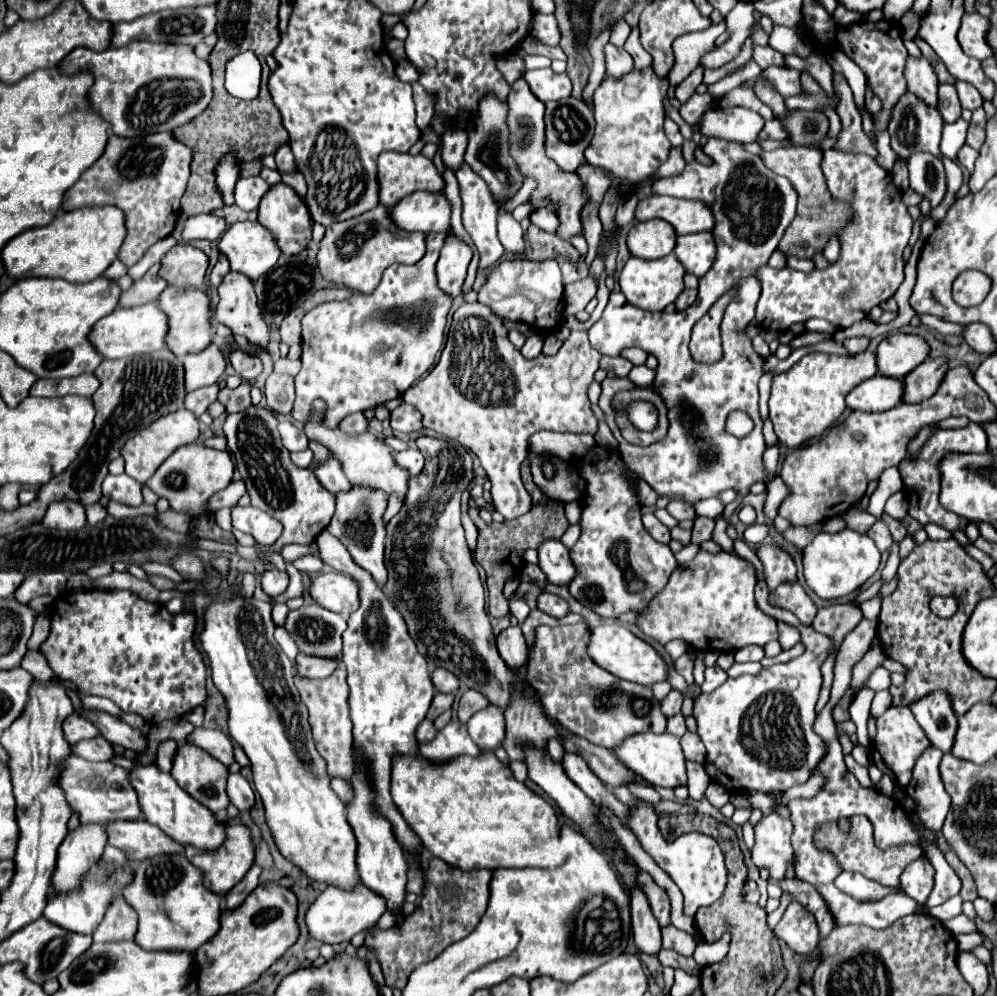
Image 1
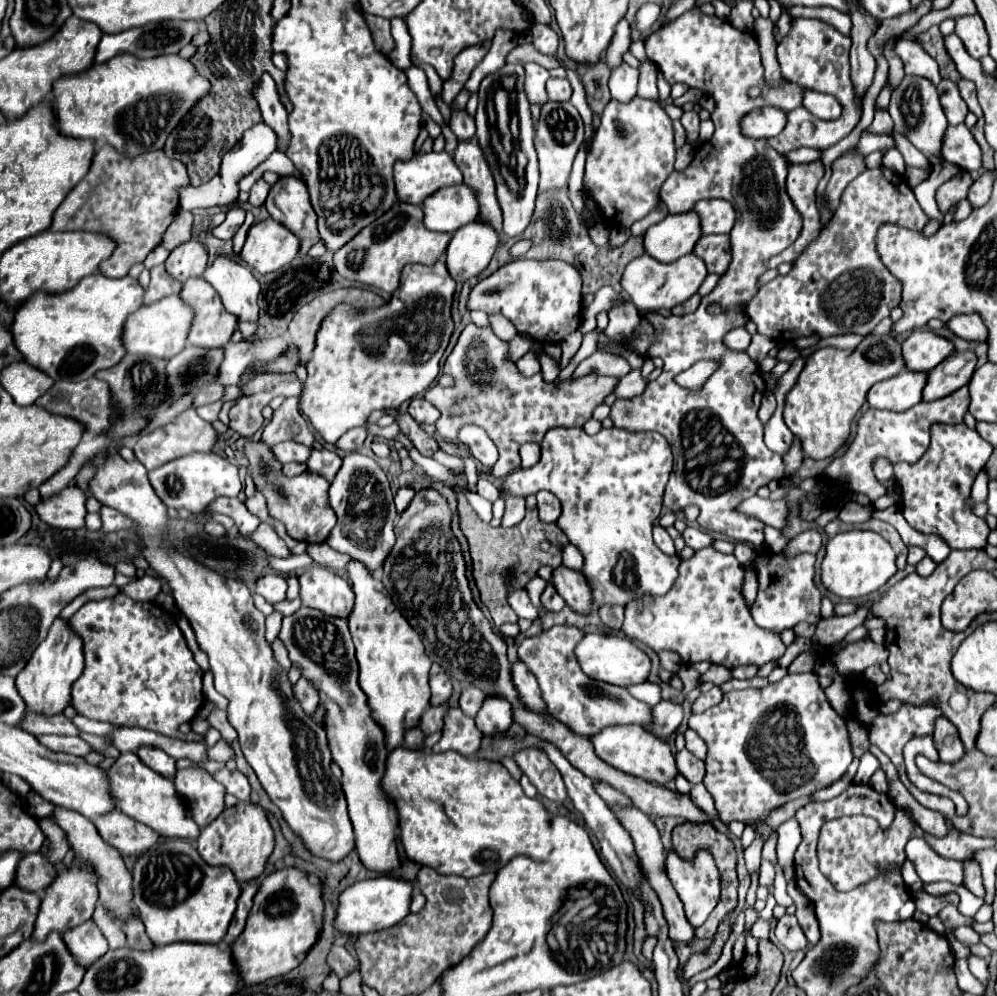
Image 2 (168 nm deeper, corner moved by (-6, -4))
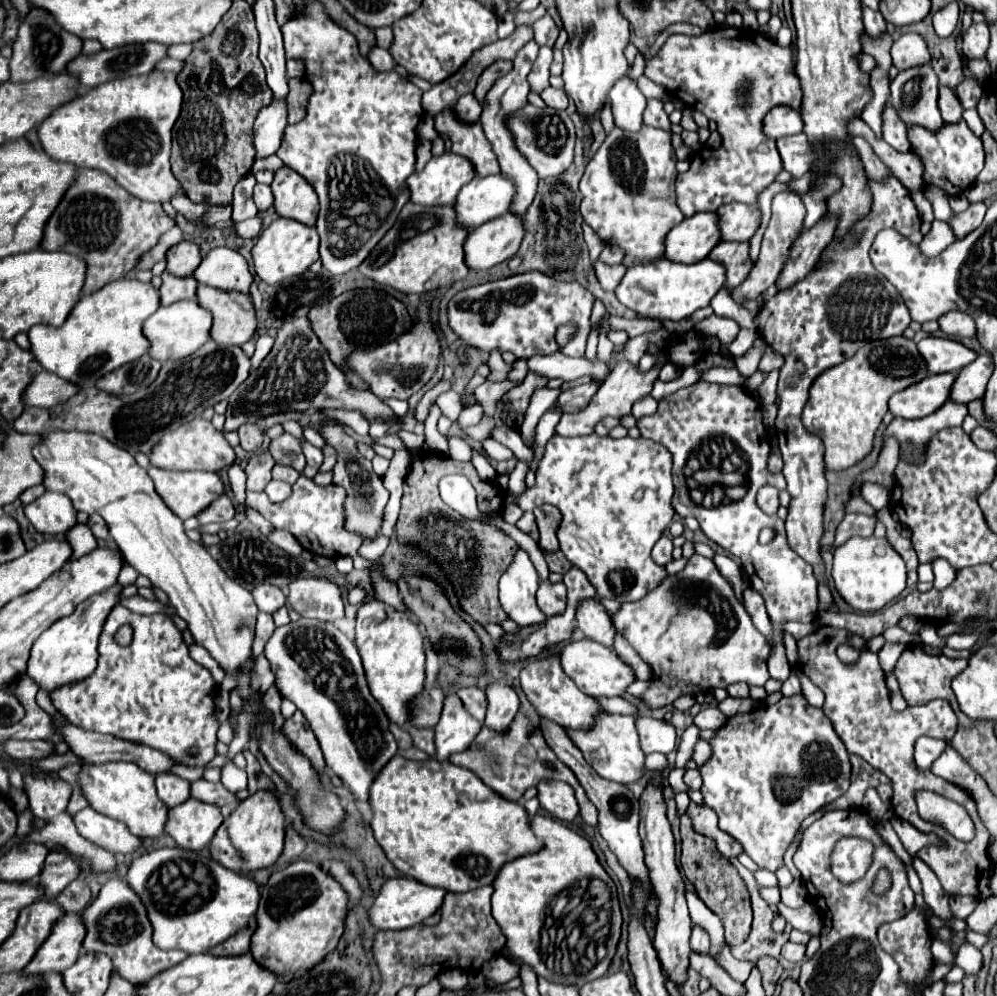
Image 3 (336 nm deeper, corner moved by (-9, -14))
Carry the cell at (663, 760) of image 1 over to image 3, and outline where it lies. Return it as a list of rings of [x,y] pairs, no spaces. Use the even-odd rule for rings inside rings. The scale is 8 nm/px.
[[[601,712],[595,716],[595,722],[587,730],[565,730],[571,742],[583,752],[585,762],[605,780],[613,780],[619,784],[635,782],[643,774],[645,754],[639,748],[637,728],[633,724],[633,716],[621,716],[611,712]]]

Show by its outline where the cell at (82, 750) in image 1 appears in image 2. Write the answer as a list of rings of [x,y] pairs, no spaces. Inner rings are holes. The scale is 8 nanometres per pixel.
[[[38,736],[38,740],[54,752],[66,752],[74,756],[86,756],[92,752],[90,744],[78,736]]]

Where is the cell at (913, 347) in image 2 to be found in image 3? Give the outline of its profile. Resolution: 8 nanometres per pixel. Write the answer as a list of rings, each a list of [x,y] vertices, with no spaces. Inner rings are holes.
[[[927,336],[919,344],[919,352],[927,360],[929,372],[939,374],[939,372],[959,372],[963,366],[971,364],[979,354],[967,346],[963,346],[957,340],[949,338],[937,338],[937,336]]]

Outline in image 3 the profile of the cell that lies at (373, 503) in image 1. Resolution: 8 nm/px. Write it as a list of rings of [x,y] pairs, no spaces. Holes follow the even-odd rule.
[[[323,420],[319,434],[323,436],[325,444],[335,448],[335,452],[337,452],[337,462],[335,462],[335,468],[333,468],[333,484],[343,486],[347,490],[347,500],[345,500],[347,530],[355,530],[355,532],[363,534],[367,540],[371,540],[381,530],[383,508],[389,500],[389,492],[385,490],[381,478],[373,472],[371,462],[359,454],[357,440],[351,434],[345,432],[345,424]]]

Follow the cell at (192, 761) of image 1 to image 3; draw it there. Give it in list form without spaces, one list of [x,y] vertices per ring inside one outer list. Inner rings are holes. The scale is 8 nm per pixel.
[[[189,798],[169,810],[165,832],[183,850],[203,850],[221,822],[223,816],[217,806]]]

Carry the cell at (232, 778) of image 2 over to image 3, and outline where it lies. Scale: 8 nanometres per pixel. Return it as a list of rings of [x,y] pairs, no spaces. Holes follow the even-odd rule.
[[[207,780],[191,782],[191,798],[207,802],[207,804],[215,804],[215,806],[225,806],[225,804],[235,806],[235,804],[239,804],[235,794],[227,792],[221,782],[213,784],[213,782],[207,782]]]

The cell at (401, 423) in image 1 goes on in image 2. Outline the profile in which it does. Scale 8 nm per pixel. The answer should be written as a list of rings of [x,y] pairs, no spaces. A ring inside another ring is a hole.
[[[414,398],[410,402],[408,414],[418,422],[418,424],[434,424],[434,420],[440,416],[440,412],[436,408],[432,408],[432,404],[428,404],[424,398]]]

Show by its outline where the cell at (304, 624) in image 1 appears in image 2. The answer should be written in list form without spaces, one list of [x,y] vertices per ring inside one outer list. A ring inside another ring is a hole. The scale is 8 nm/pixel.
[[[302,606],[296,614],[282,620],[280,638],[288,648],[290,660],[298,664],[302,676],[320,690],[320,702],[326,706],[324,726],[328,732],[332,760],[342,768],[342,790],[346,794],[360,862],[368,870],[392,874],[402,866],[402,860],[396,846],[400,832],[398,810],[394,800],[382,788],[388,752],[384,746],[384,732],[372,720],[366,694],[358,686],[358,664],[348,624],[344,618]]]

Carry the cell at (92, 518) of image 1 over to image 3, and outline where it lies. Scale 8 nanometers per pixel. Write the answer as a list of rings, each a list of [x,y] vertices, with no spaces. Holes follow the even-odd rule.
[[[75,524],[73,528],[69,528],[65,532],[65,538],[73,546],[75,558],[81,558],[83,554],[87,554],[87,552],[91,552],[91,550],[97,548],[97,540],[91,534],[91,530],[89,530],[87,524]]]

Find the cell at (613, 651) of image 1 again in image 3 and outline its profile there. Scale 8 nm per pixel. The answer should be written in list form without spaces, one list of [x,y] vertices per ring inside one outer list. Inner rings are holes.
[[[583,638],[583,640],[571,640],[561,650],[561,666],[563,672],[579,686],[579,690],[587,696],[599,698],[599,696],[621,696],[625,688],[635,682],[633,670],[617,656],[615,650],[609,650],[607,646]]]

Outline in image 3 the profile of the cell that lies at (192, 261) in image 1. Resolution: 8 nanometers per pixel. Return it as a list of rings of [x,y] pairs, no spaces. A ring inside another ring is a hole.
[[[187,240],[177,242],[167,250],[167,270],[177,276],[191,276],[195,266],[201,262],[199,246]]]

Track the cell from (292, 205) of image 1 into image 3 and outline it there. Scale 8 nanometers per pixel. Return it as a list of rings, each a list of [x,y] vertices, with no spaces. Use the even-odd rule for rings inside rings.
[[[281,166],[275,172],[271,190],[275,196],[275,210],[279,216],[305,222],[307,226],[315,226],[319,200],[313,186],[301,174],[287,166]]]

